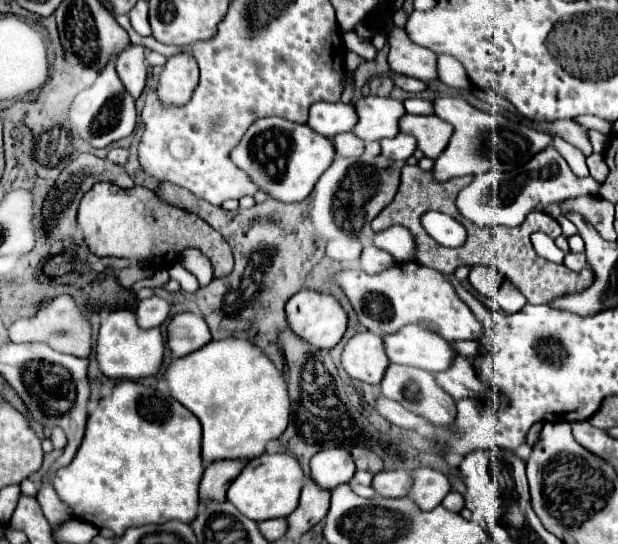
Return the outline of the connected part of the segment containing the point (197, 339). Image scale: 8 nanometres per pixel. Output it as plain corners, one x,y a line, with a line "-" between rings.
198,312
178,314
168,324
168,346
174,358
182,358
192,350
200,350
210,340
210,330

